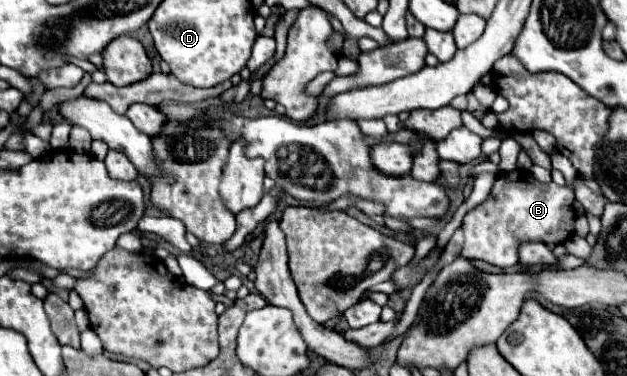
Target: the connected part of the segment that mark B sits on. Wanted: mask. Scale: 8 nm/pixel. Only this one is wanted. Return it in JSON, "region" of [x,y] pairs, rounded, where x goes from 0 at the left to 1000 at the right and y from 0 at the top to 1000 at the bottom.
{"region":[[[834,449],[802,460],[793,471],[780,524],[742,572],[742,652],[735,678],[745,689],[767,689],[793,710],[815,710],[828,694],[828,641],[866,641],[876,652],[892,652],[914,630],[920,577],[911,545],[914,529],[914,503],[907,492],[895,497],[882,481],[853,481],[853,471]]]}

